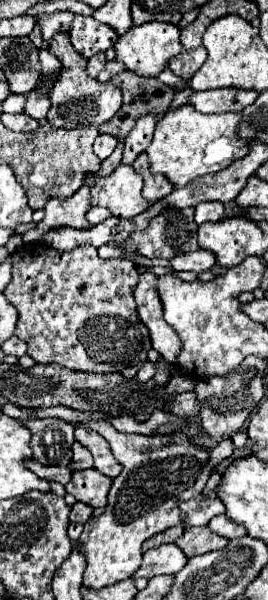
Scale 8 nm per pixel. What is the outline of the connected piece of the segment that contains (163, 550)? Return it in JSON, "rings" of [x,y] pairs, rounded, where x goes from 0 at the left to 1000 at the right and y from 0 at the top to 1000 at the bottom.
{"rings":[[[653,905],[593,908],[534,922],[534,942],[511,948],[511,962],[578,962],[578,958],[646,958],[690,945],[698,928]]]}

